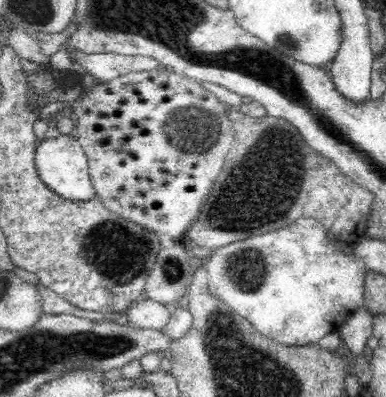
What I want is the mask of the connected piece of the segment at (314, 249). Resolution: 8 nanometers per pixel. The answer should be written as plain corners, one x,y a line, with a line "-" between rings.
302,216
286,226
285,228
268,232
267,234
248,238
242,241
232,242
220,249
214,249
206,253
206,256
201,262
201,266
207,270
209,274
209,284
216,288
217,298
224,302
229,309
235,311
239,316
242,316
248,321
257,332
270,336
274,340
291,347
306,346
310,343
318,343
321,338
330,332
338,332
339,328
346,322
348,316
351,316
356,310
365,307
364,293
365,293
365,278
368,270
364,263
351,253
344,253
344,251
334,246
334,236
328,233
324,226
318,219
312,217

